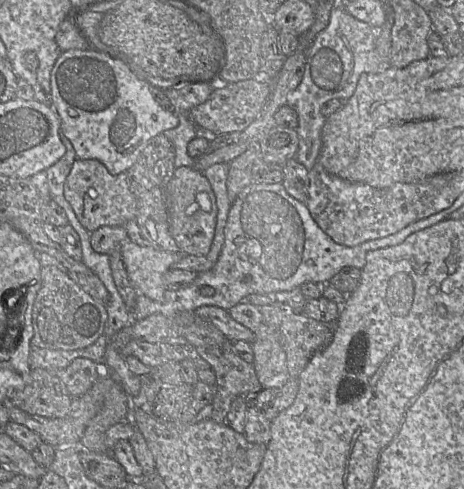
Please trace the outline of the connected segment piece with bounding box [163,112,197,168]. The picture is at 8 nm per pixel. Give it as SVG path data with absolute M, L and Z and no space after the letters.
M178 113L179 124L164 131L164 135L172 142L175 148L175 168L193 167L195 159L188 154L188 144L197 136L196 125L189 116L189 113Z

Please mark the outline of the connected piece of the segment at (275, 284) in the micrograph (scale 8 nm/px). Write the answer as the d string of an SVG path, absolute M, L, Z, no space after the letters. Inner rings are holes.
M61 131L60 138L66 147L66 153L45 170L49 194L65 210L69 224L80 237L82 262L101 279L109 293L106 305L108 320L104 329L108 344L104 364L118 383L119 379L135 375L129 370L125 358L116 349L116 333L129 325L132 320L142 320L156 313L172 319L181 312L195 311L204 305L217 305L228 311L243 300L256 306L272 304L276 302L274 294L277 292L291 290L310 281L329 283L345 267L362 270L366 265L366 255L369 251L396 246L403 243L411 234L437 224L434 214L408 225L395 234L347 247L333 241L312 218L307 205L292 197L283 183L254 181L245 187L232 202L227 193L230 163L217 163L202 172L212 186L218 208L215 236L210 251L205 256L215 265L211 270L198 272L193 283L177 290L167 290L163 302L153 301L137 293L134 309L129 311L116 287L109 255L98 253L92 248L91 233L81 224L71 204L65 198L64 184L77 156L72 143ZM203 286L213 287L214 295L203 295L201 293Z

